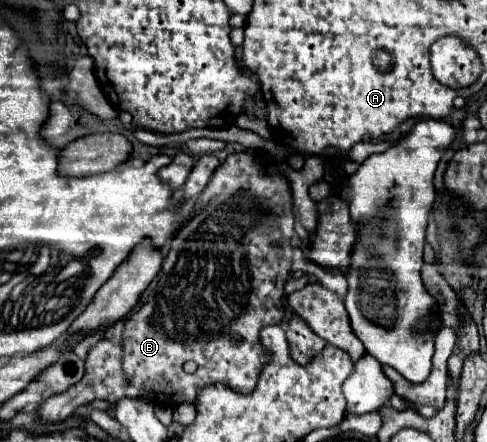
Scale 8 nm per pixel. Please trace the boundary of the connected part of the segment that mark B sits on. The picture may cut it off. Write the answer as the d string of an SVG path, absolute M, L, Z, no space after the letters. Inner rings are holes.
M247 152L227 156L227 160L215 170L211 182L197 198L195 216L177 232L169 244L167 258L161 272L153 278L149 288L141 294L135 308L125 320L111 326L103 338L89 348L85 360L85 376L63 394L49 396L37 408L43 422L63 422L79 406L93 400L107 400L109 404L121 398L147 398L149 402L195 402L197 392L203 386L215 382L227 382L237 392L249 394L255 388L257 376L269 354L259 344L261 328L279 324L283 318L283 284L289 278L291 266L291 238L293 238L293 198L287 178L271 164L257 160ZM281 260L281 286L275 264ZM187 360L197 362L197 372L187 374L183 364Z

